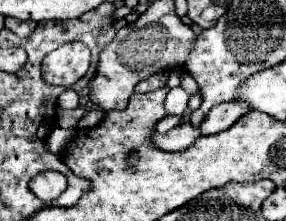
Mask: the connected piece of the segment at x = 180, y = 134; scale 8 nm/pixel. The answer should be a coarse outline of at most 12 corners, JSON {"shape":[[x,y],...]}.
{"shape":[[184,122],[152,142],[162,150],[186,150],[200,138],[200,128]]}

